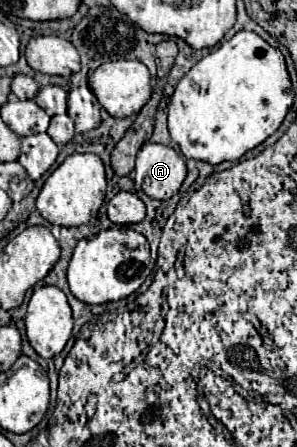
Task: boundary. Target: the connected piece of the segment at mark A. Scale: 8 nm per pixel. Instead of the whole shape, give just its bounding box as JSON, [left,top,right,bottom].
[134,141,186,199]

